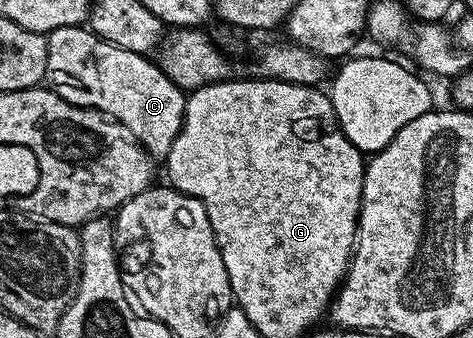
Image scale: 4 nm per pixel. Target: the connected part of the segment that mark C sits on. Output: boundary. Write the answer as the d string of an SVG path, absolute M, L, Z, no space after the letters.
M84 25L55 28L47 37L49 43L45 77L48 89L54 90L60 98L73 106L85 106L117 119L129 129L131 136L135 136L135 140L149 153L150 158L164 160L171 152L171 144L175 144L175 136L179 136L185 119L186 91L173 83L152 57L127 52L127 48L119 48L103 40Z

